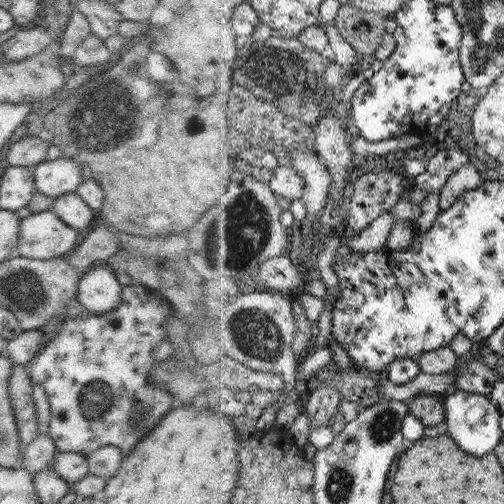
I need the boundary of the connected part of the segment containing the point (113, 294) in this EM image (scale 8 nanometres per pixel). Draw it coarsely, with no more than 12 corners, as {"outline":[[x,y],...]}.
{"outline":[[98,264],[79,278],[78,305],[91,314],[121,301],[112,265]]}

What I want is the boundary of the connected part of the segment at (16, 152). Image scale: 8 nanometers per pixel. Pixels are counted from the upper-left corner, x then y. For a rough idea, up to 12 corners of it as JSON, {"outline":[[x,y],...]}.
{"outline":[[35,133],[14,142],[7,161],[29,168],[46,158],[50,143]]}

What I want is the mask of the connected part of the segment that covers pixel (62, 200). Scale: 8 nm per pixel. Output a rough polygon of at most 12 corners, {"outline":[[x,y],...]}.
{"outline":[[77,191],[56,197],[53,211],[77,231],[93,224]]}

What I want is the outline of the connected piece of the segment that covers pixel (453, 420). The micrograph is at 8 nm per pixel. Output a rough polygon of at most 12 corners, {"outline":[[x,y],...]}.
{"outline":[[459,391],[445,400],[447,434],[484,456],[503,440],[489,396]]}

